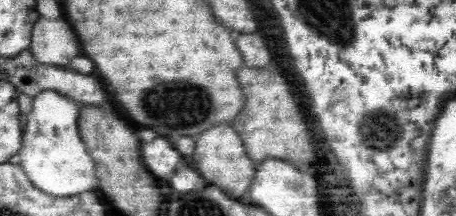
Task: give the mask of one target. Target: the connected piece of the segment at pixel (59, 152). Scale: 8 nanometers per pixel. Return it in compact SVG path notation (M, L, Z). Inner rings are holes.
M45 87L43 91L31 95L27 111L27 123L22 130L21 147L18 154L20 165L29 181L47 195L69 196L92 191L97 187L95 162L87 154L87 146L82 140L78 124L82 105L78 100L63 95L54 87Z

